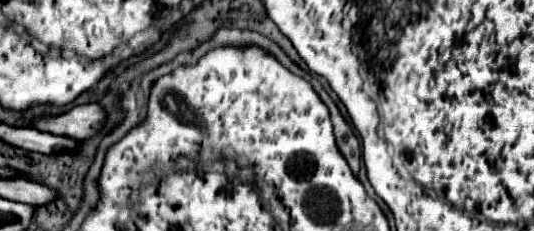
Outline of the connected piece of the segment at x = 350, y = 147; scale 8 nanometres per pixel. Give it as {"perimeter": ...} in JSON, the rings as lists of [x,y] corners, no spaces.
{"perimeter":[[[304,72],[308,82],[312,82],[314,90],[320,94],[320,98],[326,102],[328,110],[330,110],[330,116],[332,116],[332,124],[334,124],[334,136],[336,136],[336,142],[338,142],[338,148],[344,152],[348,164],[354,168],[354,174],[358,174],[358,168],[360,168],[360,144],[358,144],[358,138],[356,134],[352,132],[352,128],[348,126],[348,122],[344,120],[344,116],[340,114],[338,106],[334,104],[334,100],[326,94],[326,90],[320,86],[318,78],[316,76],[310,76],[308,72]]]}

